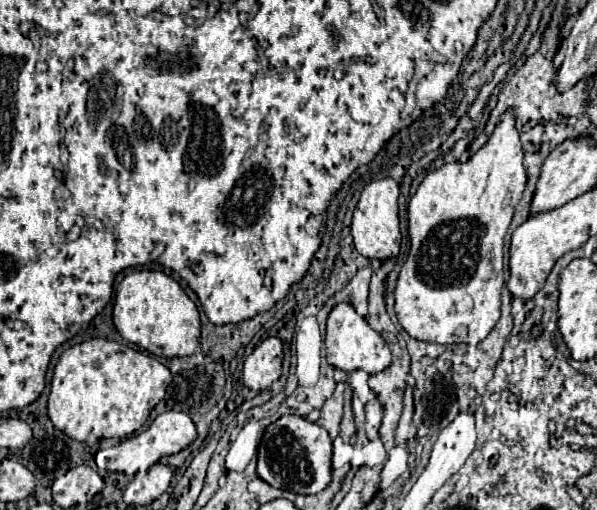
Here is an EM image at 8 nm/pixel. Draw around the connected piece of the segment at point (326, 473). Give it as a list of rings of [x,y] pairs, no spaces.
[[[281,416],[273,422],[259,444],[257,476],[273,488],[289,490],[293,494],[317,494],[331,482],[333,444],[327,430],[301,416]]]

